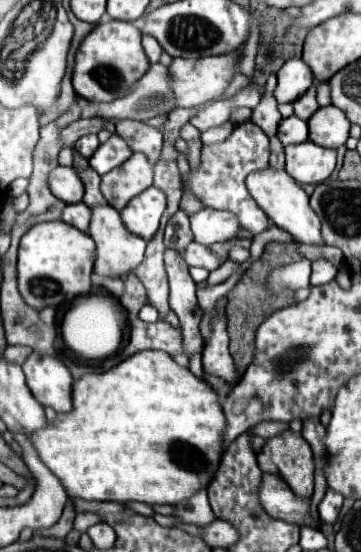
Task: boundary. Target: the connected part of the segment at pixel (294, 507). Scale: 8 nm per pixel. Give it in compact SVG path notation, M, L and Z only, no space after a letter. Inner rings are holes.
M263 473L259 485L259 503L273 519L315 527L309 517L309 501L299 499L289 489L289 485L275 473Z

